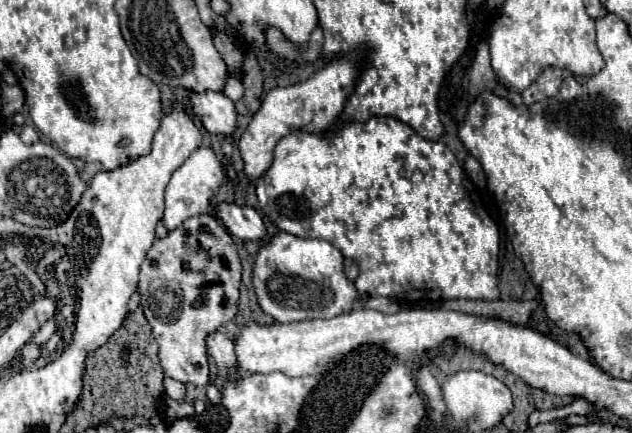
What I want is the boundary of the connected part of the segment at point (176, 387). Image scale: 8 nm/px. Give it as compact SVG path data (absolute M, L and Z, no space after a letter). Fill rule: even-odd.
M165 377L165 383L163 383L163 385L165 385L165 393L167 393L169 397L173 397L173 399L183 399L183 397L185 397L185 385L183 385L183 383Z

